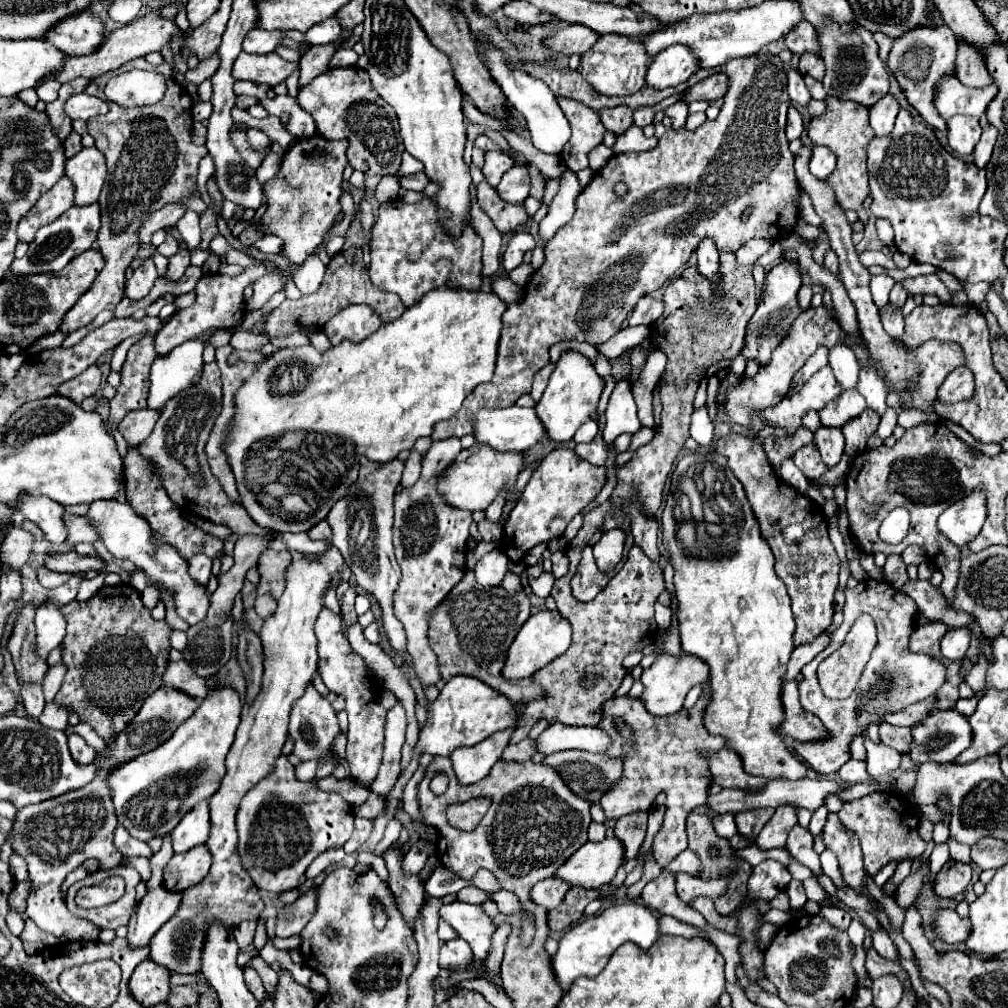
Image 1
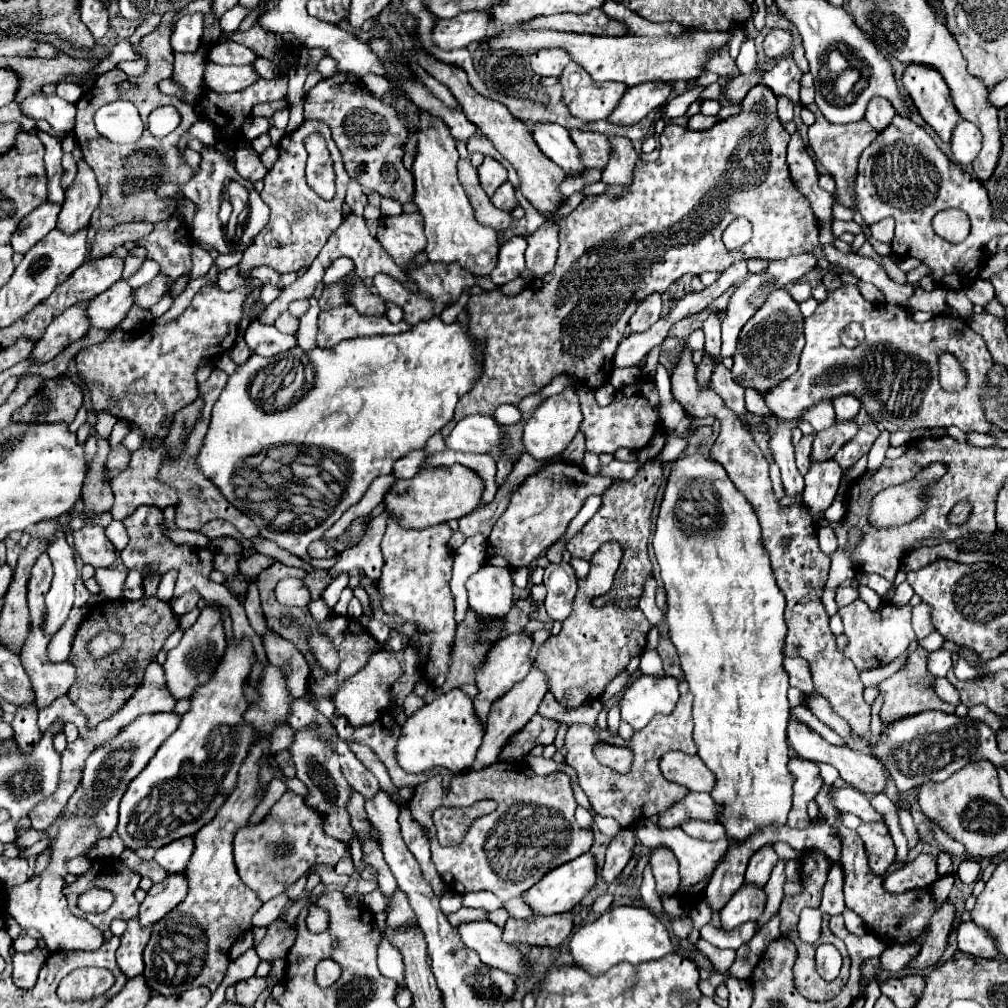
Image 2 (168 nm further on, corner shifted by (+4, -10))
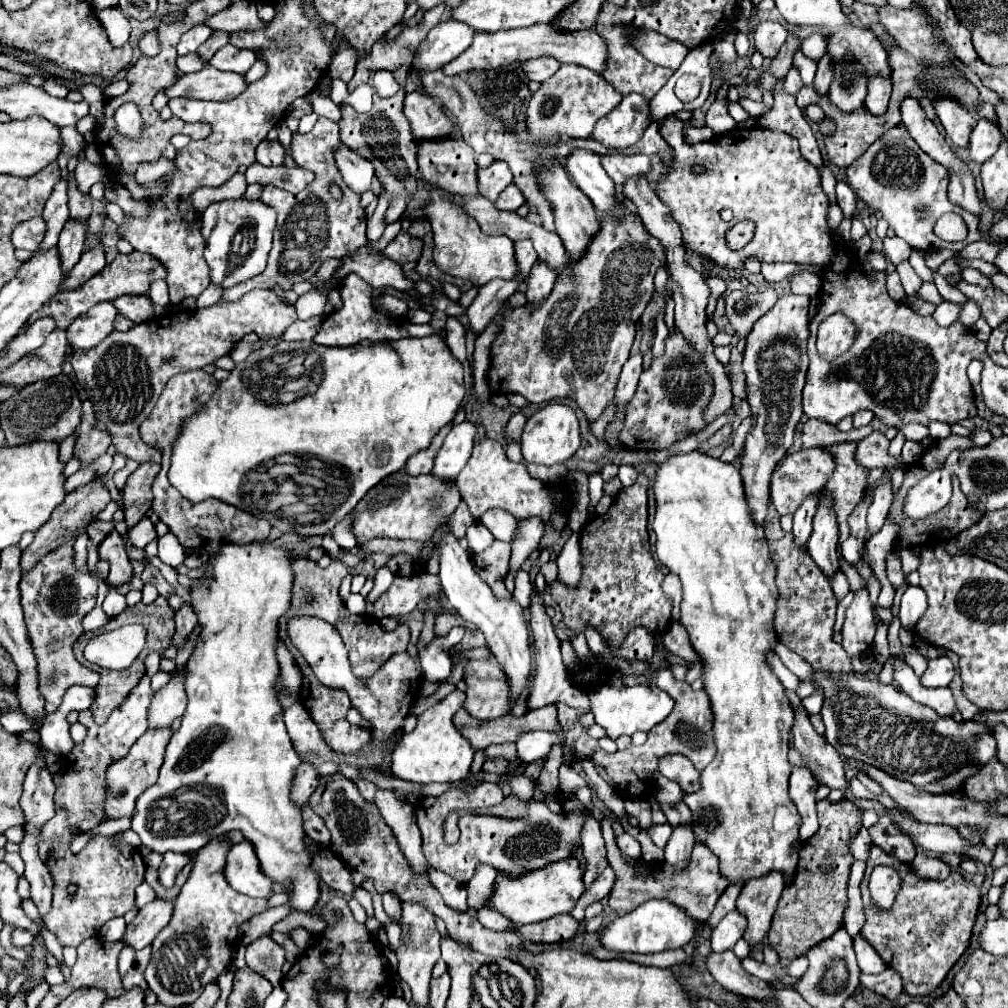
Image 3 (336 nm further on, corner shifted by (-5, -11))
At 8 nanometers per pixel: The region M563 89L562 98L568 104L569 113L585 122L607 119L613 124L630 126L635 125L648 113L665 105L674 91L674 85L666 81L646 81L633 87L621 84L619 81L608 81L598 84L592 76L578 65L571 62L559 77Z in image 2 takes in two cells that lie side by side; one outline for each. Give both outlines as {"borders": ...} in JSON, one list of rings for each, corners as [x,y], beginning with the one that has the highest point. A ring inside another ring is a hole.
{"borders":[[[[576,62],[565,67],[559,78],[569,113],[585,122],[607,119],[628,90],[628,86],[619,81],[598,84]]],[[[646,81],[633,87],[628,86],[624,97],[621,97],[607,121],[623,126],[635,125],[648,113],[665,105],[672,91],[674,85],[666,81]]]]}

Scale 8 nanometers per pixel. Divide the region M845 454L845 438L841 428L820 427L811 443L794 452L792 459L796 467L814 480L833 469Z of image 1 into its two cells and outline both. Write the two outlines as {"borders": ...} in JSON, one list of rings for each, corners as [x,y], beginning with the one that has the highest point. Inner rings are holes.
{"borders":[[[[822,426],[814,433],[813,440],[819,449],[821,463],[827,470],[833,469],[845,454],[845,438],[841,428]]],[[[814,440],[797,449],[792,459],[796,467],[806,475],[808,480],[814,480],[820,475],[827,473],[824,463],[821,463],[820,452]]]]}

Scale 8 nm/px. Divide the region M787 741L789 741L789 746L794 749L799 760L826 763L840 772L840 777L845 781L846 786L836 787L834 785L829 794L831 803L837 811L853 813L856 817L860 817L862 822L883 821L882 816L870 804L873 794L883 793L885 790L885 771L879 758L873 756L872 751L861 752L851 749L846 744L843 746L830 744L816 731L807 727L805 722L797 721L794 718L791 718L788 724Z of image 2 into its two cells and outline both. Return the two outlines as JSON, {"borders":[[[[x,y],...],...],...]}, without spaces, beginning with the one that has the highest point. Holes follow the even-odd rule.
{"borders":[[[[791,718],[788,724],[787,741],[789,741],[789,746],[794,749],[799,760],[810,760],[832,765],[840,772],[840,777],[846,785],[853,787],[853,789],[859,789],[859,791],[871,797],[873,794],[883,793],[885,790],[885,771],[879,758],[873,756],[872,751],[861,752],[851,749],[846,744],[843,746],[830,744],[816,731],[807,727],[805,722],[797,721],[794,718]]],[[[846,785],[845,787],[833,786],[829,794],[831,803],[840,813],[853,813],[860,817],[862,822],[883,821],[882,816],[870,804],[871,796],[862,793],[859,789]]]]}

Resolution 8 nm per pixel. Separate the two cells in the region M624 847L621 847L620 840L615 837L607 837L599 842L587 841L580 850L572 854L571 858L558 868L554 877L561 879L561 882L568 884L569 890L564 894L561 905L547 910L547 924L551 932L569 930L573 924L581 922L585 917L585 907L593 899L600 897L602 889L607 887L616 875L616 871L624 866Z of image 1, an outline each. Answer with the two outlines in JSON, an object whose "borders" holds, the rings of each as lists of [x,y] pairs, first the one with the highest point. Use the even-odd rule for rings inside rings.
{"borders":[[[[605,836],[599,842],[587,841],[558,868],[554,877],[568,884],[569,888],[602,890],[624,862],[624,847],[621,847],[620,840]]],[[[580,887],[569,888],[564,894],[564,900],[561,905],[547,910],[547,924],[551,932],[561,932],[569,930],[573,924],[581,922],[585,917],[585,907],[593,899],[600,897],[602,890],[583,889]]]]}

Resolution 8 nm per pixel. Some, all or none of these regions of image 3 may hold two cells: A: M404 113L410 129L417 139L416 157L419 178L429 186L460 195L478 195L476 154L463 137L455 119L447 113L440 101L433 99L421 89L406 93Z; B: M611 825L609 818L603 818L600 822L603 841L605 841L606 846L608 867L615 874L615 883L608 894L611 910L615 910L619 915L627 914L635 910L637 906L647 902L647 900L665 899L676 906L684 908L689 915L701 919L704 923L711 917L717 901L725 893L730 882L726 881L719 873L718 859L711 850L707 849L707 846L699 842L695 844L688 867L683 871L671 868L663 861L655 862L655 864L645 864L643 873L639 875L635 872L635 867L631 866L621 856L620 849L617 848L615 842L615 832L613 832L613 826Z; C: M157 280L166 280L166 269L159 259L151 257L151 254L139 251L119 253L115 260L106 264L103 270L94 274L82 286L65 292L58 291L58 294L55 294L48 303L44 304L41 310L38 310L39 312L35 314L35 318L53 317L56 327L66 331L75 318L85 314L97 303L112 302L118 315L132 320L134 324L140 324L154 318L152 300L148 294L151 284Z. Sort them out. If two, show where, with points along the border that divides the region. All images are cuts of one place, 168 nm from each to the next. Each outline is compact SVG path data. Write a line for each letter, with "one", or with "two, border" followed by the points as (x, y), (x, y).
A: two, border (454, 124), (449, 136), (424, 137), (417, 140)
B: one
C: two, border (147, 295), (124, 294), (115, 297), (111, 301)

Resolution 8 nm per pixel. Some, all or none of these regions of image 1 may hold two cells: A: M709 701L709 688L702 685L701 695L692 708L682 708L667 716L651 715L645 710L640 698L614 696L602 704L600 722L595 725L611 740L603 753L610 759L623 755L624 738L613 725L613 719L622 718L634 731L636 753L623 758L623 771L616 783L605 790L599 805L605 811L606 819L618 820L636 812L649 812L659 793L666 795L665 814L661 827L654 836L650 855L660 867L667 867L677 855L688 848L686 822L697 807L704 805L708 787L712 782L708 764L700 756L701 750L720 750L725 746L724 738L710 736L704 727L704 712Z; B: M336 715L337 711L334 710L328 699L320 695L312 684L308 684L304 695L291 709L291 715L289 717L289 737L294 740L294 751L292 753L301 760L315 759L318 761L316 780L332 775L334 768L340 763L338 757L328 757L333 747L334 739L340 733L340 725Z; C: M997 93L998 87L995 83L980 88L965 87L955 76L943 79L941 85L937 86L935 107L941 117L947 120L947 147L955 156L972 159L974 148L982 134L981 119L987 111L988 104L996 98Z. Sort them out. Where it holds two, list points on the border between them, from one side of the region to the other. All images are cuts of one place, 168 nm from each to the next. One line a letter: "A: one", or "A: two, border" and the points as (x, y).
A: one
B: one
C: two, border (980, 119), (974, 115), (955, 114), (947, 120)

